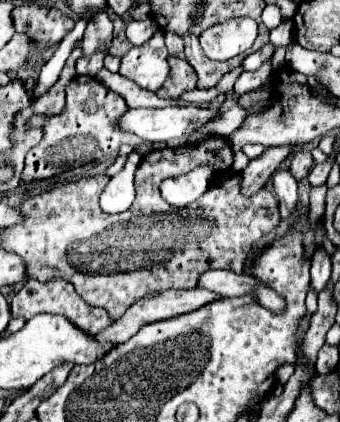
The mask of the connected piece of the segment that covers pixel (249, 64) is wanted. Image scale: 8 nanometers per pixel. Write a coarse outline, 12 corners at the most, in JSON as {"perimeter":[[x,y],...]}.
{"perimeter":[[267,43],[257,53],[247,55],[243,71],[259,69],[271,59],[275,47]]}

